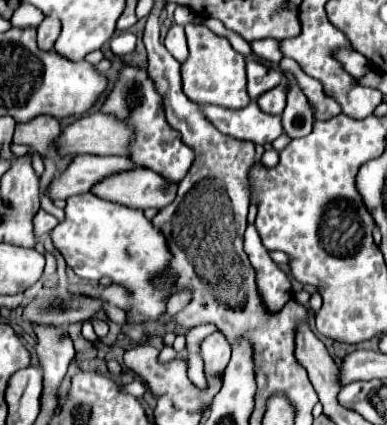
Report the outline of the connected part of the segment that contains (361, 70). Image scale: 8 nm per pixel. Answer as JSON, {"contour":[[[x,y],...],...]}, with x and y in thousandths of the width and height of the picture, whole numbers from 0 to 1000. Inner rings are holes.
{"contour":[[[879,115],[868,120],[868,139],[884,144],[889,162],[899,172],[910,172],[910,181],[941,181],[941,172],[956,167],[956,153],[951,153],[951,139],[935,129],[935,125],[920,125],[920,120],[899,120],[899,115]]]}

